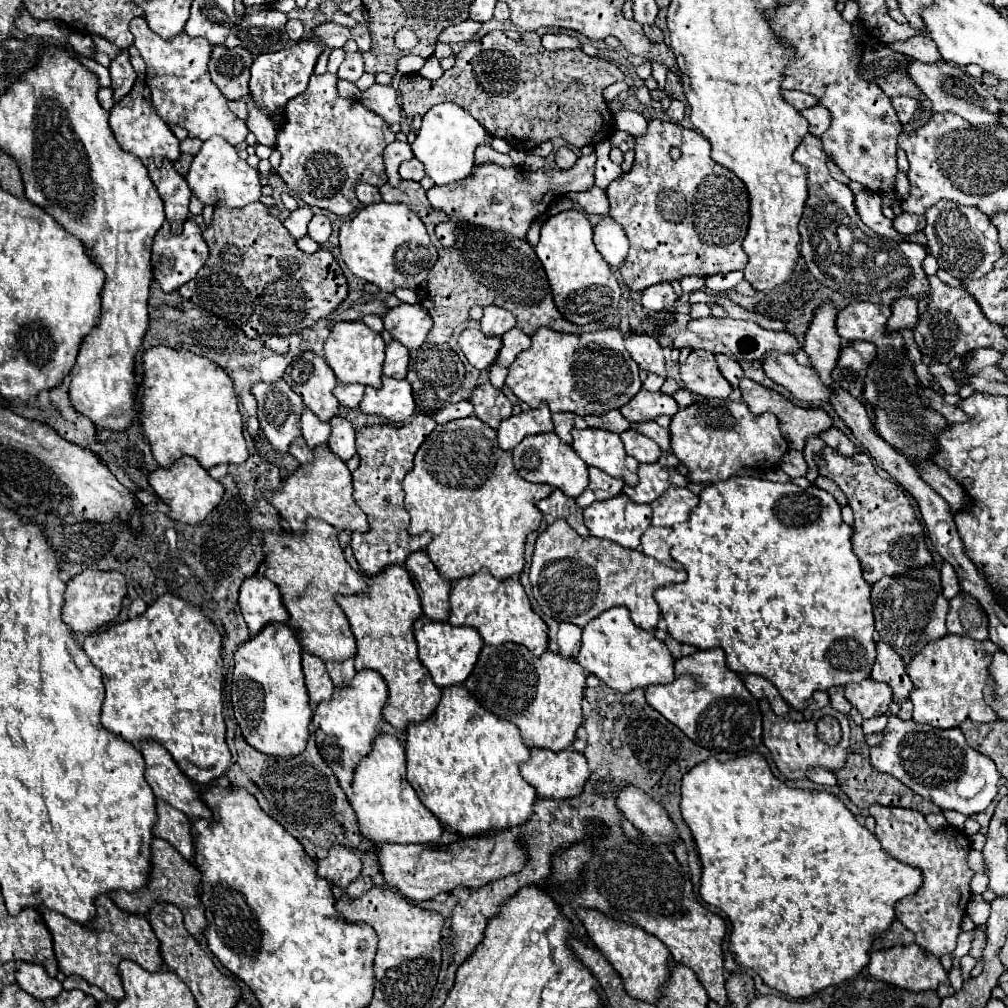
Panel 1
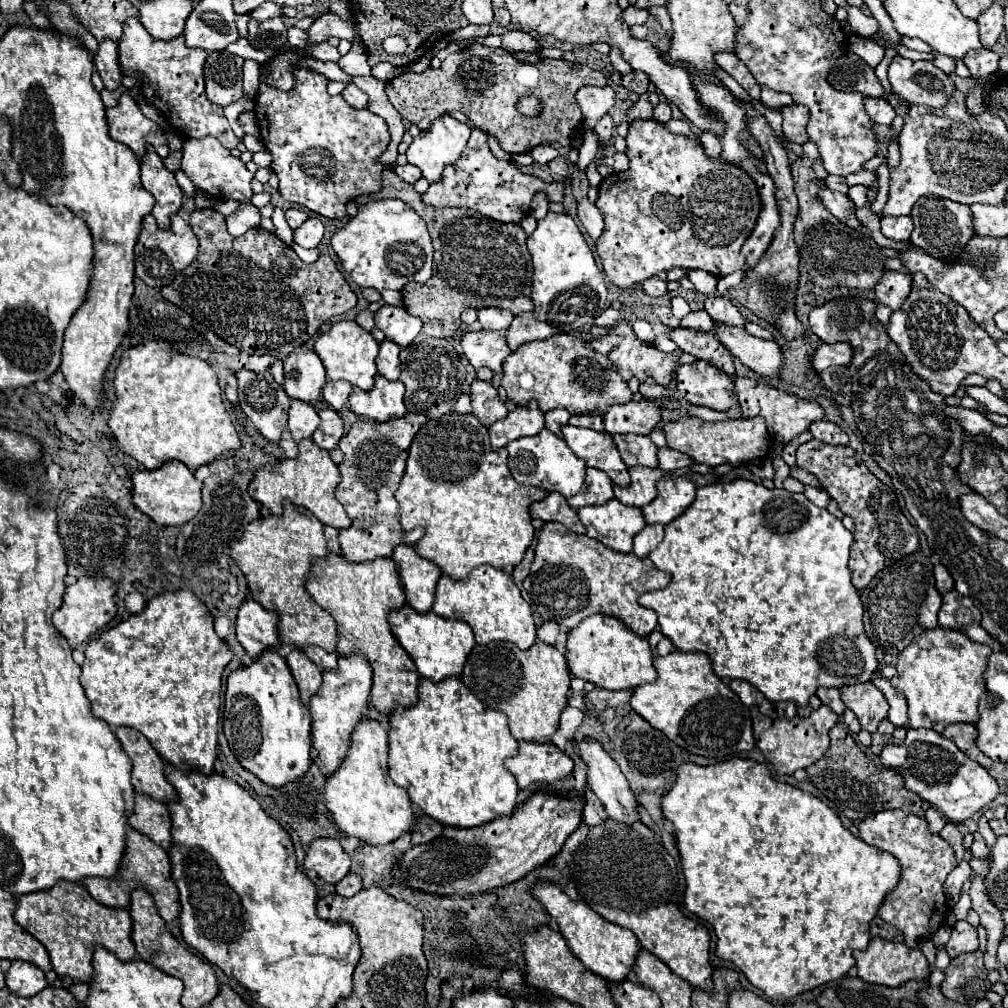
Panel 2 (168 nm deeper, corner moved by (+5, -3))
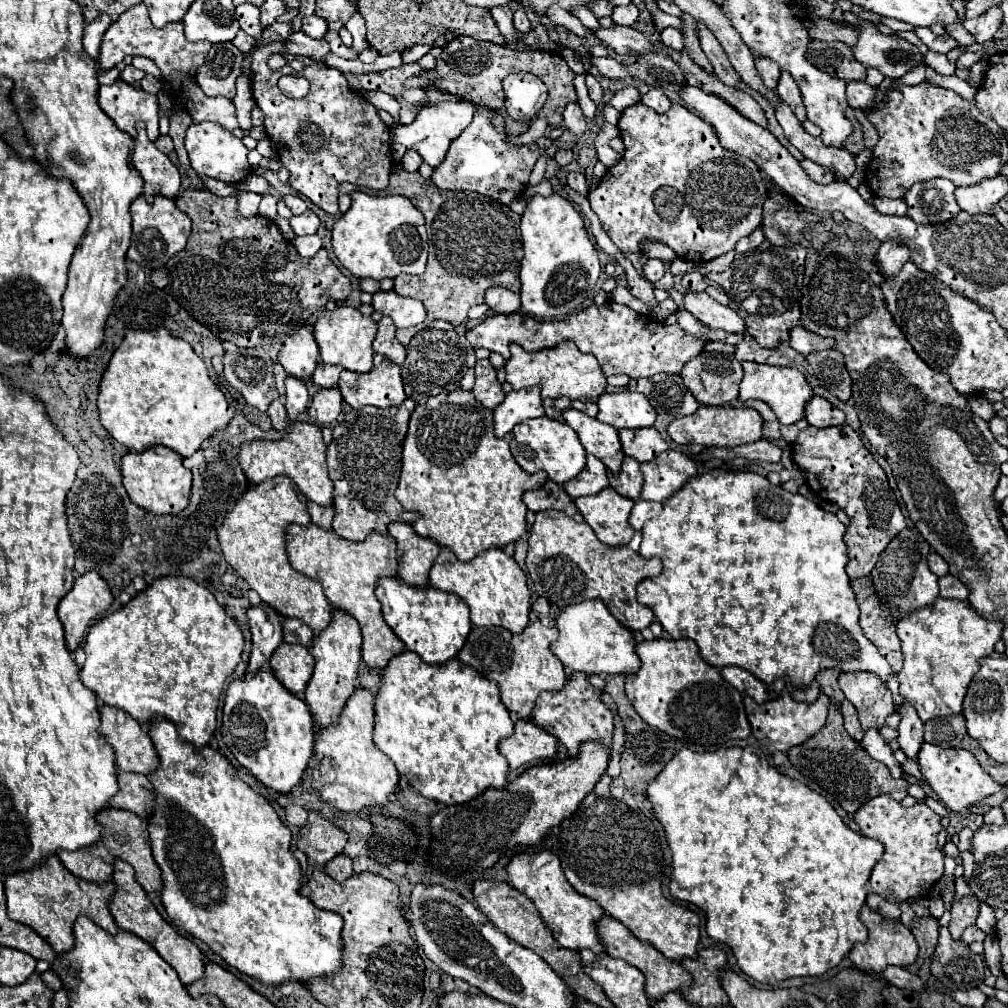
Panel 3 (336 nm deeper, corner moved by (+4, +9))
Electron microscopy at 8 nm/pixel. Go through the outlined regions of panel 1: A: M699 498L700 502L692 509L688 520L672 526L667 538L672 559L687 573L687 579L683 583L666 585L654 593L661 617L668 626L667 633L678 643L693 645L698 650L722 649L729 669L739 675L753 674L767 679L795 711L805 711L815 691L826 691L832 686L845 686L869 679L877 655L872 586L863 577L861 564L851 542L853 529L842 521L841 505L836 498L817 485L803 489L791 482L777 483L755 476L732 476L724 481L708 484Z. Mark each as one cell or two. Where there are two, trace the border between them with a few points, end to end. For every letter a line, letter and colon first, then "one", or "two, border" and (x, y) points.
A: one

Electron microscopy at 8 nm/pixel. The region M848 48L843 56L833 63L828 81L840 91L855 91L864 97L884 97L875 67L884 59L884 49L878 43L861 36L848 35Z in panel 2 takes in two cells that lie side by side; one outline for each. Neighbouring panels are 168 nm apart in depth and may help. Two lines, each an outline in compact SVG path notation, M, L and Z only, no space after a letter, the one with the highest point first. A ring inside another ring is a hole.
M848 35L848 48L874 68L884 59L884 49L878 43L861 36Z
M852 51L837 58L832 71L829 71L828 81L840 91L855 91L864 97L884 97L884 88L877 79L875 69Z

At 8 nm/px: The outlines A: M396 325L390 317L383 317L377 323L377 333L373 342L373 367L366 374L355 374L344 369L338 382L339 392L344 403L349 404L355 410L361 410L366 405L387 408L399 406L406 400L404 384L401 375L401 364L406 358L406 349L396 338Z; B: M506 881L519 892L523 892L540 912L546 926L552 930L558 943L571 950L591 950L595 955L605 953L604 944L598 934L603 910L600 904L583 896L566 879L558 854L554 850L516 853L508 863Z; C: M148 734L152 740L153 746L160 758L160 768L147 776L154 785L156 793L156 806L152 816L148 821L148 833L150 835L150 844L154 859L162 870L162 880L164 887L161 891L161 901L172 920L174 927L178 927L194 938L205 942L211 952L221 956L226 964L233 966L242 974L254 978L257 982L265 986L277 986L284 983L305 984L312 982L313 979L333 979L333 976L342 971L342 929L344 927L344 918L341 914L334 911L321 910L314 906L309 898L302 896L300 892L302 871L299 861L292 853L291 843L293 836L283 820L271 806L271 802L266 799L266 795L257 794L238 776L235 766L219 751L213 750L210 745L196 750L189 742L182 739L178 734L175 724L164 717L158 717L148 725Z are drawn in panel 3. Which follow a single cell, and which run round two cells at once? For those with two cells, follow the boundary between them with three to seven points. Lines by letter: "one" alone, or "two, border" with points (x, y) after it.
A: two, border (375, 354), (380, 353), (400, 365)
B: one
C: one

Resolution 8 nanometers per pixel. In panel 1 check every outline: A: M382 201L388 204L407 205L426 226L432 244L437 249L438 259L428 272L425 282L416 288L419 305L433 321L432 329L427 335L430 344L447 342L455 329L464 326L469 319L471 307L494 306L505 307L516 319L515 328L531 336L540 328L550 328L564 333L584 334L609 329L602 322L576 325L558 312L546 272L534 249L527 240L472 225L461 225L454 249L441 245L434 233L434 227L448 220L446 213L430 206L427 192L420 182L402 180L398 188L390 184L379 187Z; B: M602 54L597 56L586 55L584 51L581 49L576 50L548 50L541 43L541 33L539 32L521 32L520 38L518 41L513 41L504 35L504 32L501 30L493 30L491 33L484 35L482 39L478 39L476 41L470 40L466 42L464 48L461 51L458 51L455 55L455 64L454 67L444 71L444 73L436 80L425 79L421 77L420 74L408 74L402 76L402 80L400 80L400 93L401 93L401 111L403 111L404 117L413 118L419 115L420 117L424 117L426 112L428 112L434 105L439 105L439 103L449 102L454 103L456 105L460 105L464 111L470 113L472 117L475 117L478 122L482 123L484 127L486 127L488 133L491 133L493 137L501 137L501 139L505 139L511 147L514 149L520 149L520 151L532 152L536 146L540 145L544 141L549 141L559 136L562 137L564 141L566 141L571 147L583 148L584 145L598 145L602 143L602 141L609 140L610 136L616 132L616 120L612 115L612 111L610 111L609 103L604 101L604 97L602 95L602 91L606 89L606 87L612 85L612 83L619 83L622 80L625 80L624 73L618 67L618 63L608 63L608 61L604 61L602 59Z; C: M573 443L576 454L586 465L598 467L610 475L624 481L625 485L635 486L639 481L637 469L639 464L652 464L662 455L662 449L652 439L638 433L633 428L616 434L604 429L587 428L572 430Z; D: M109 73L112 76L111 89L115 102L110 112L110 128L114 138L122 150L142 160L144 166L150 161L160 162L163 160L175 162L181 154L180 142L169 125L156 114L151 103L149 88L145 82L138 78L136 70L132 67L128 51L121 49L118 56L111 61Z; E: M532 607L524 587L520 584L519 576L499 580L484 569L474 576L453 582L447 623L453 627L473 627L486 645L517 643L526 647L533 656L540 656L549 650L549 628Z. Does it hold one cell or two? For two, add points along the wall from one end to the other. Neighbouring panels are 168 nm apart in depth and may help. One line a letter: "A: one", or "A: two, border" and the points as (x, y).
A: one
B: one
C: two, border (619, 434), (625, 452), (633, 456), (639, 463)
D: two, border (138, 78), (131, 89), (115, 102)
E: one

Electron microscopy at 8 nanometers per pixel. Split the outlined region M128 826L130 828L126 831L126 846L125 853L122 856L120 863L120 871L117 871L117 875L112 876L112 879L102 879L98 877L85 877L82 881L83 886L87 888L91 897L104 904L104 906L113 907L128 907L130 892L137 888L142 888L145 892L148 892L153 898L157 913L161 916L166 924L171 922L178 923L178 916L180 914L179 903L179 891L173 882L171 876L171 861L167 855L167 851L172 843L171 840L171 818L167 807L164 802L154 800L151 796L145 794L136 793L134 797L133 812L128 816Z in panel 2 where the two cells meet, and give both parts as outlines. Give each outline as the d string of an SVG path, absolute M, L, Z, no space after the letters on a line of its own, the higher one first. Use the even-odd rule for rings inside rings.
M136 793L133 812L128 816L128 826L145 834L165 851L169 850L172 843L171 818L164 802Z
M129 828L126 831L125 853L120 863L120 871L112 879L102 879L98 877L85 877L82 881L83 886L87 888L91 897L104 904L104 906L128 907L130 892L137 888L142 888L153 898L157 913L161 916L166 924L171 922L178 923L180 914L179 891L173 882L171 876L171 861L167 851L163 847L155 844L145 834Z

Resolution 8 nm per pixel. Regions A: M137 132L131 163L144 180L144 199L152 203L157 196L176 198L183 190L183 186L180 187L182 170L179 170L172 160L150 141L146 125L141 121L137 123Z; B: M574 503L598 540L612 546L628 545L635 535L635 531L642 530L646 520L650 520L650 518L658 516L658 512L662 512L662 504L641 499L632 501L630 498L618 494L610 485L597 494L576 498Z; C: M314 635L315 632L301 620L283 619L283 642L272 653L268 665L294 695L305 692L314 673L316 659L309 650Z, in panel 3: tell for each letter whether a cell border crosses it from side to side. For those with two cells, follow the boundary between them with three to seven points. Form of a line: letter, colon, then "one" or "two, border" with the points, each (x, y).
A: one
B: two, border (635, 501), (627, 517), (629, 526), (634, 531)
C: two, border (283, 641), (301, 643), (308, 647)

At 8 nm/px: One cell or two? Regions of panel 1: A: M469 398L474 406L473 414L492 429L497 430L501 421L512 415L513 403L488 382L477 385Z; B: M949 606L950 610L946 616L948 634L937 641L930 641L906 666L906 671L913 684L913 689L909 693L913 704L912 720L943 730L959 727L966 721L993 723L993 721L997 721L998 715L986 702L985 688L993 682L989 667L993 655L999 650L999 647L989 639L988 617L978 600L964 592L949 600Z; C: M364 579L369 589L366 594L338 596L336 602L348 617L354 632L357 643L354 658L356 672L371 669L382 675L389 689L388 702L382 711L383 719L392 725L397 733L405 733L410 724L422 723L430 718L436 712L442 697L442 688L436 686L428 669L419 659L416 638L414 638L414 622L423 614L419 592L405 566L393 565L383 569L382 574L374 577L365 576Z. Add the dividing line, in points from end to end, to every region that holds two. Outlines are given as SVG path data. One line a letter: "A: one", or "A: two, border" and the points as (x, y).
A: one
B: two, border (948, 634), (965, 634), (977, 640), (988, 638)
C: one

